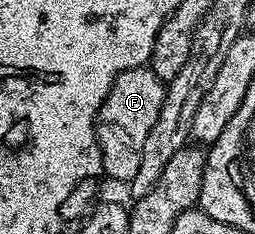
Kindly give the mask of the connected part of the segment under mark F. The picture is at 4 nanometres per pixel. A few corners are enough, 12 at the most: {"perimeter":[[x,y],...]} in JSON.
{"perimeter":[[148,66],[124,70],[94,133],[102,171],[136,178],[166,84]]}

